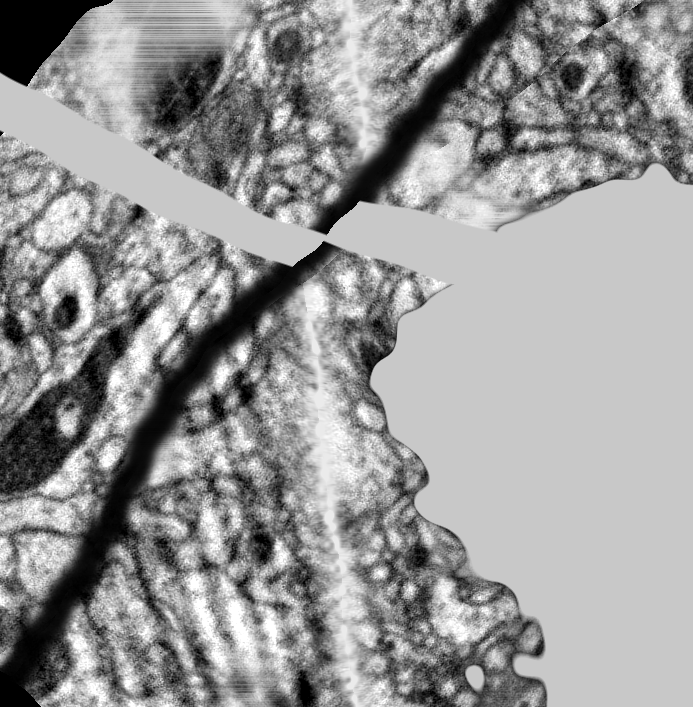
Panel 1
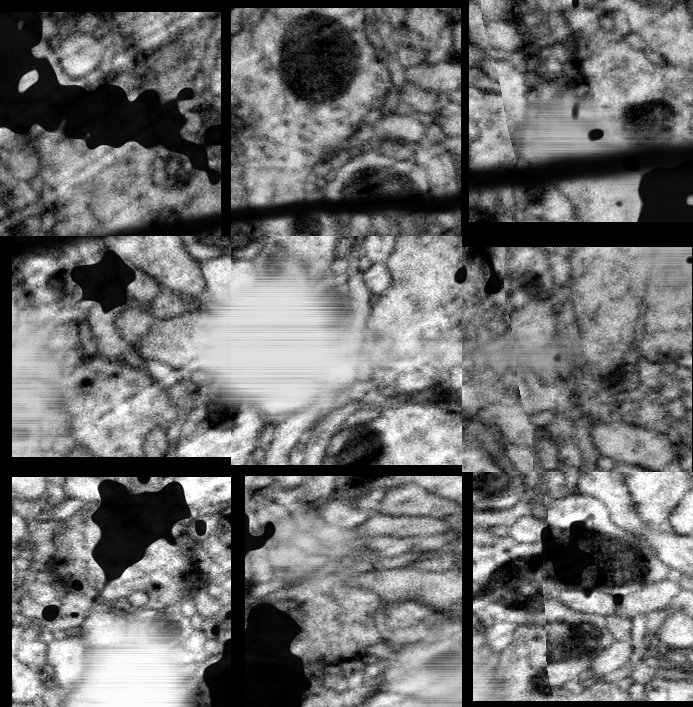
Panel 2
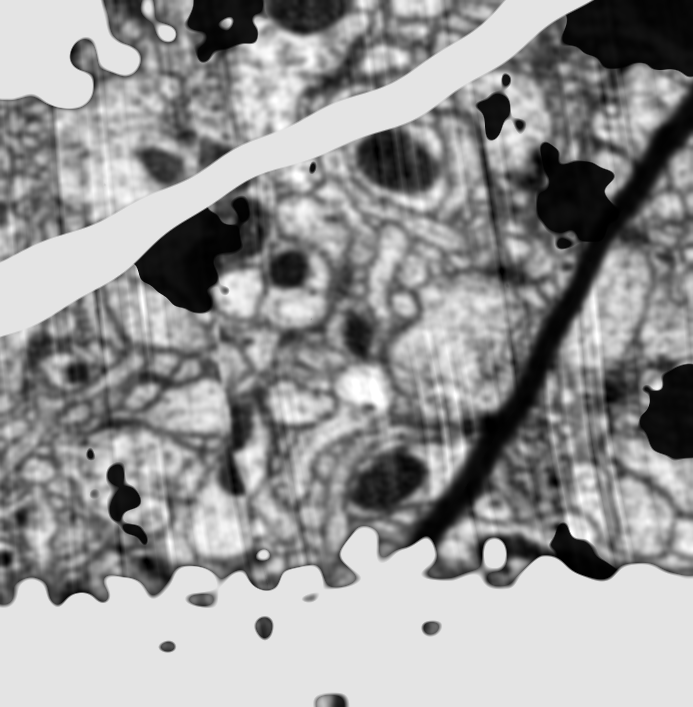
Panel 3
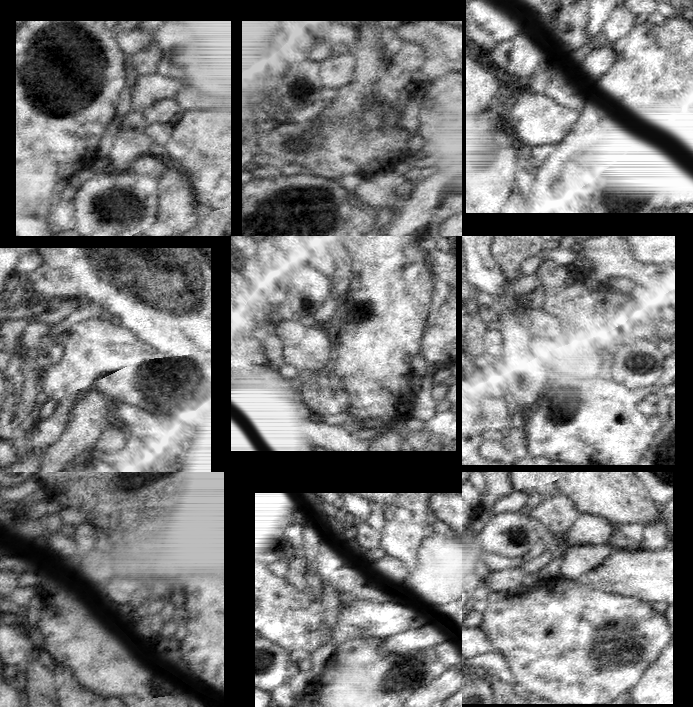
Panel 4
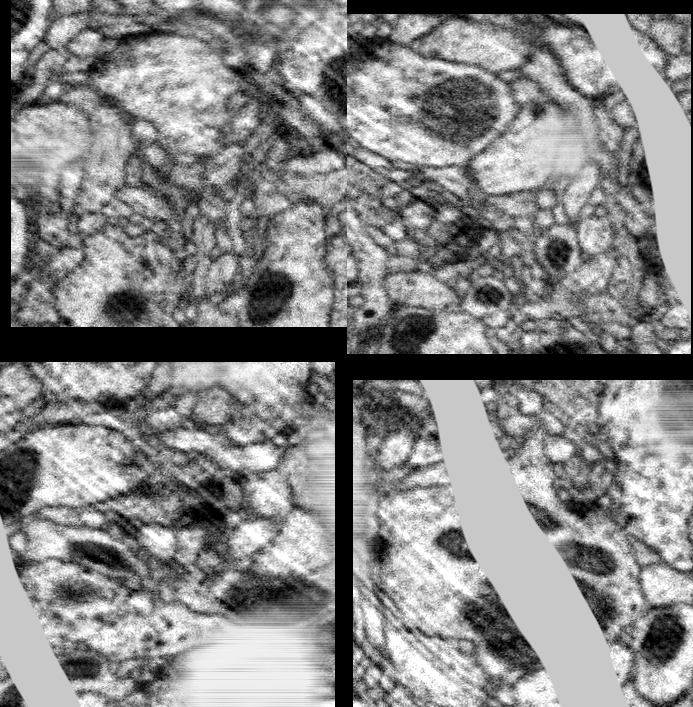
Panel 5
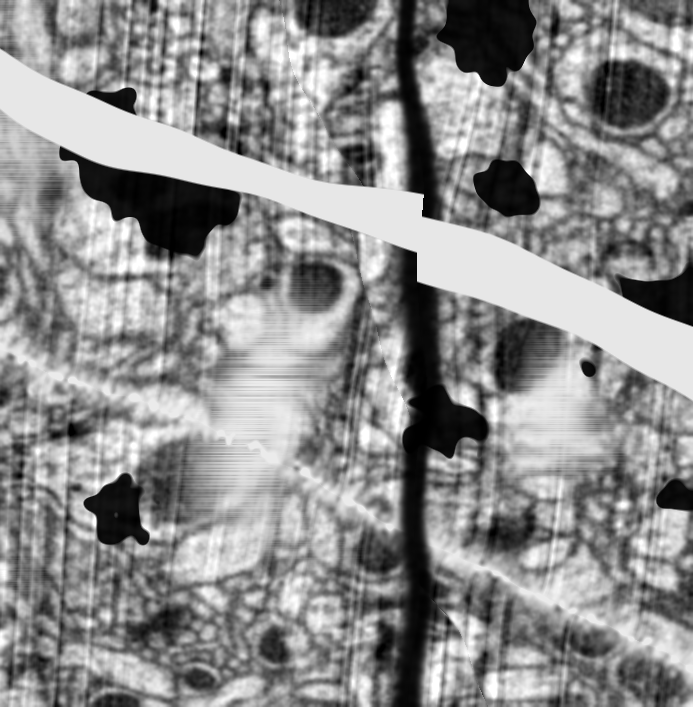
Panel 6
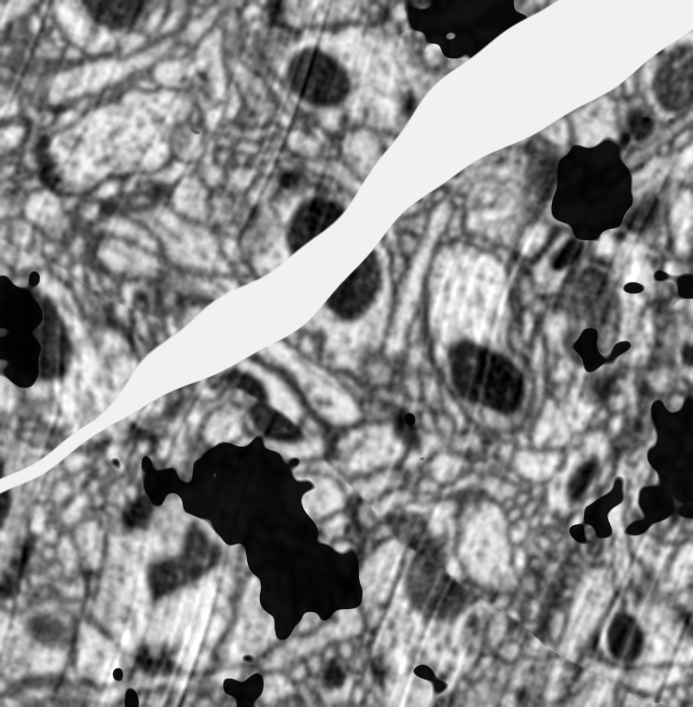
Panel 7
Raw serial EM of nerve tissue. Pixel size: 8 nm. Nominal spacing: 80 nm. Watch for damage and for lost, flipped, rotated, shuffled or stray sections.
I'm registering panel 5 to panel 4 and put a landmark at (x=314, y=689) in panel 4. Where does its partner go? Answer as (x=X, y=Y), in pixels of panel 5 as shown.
(x=139, y=692)

